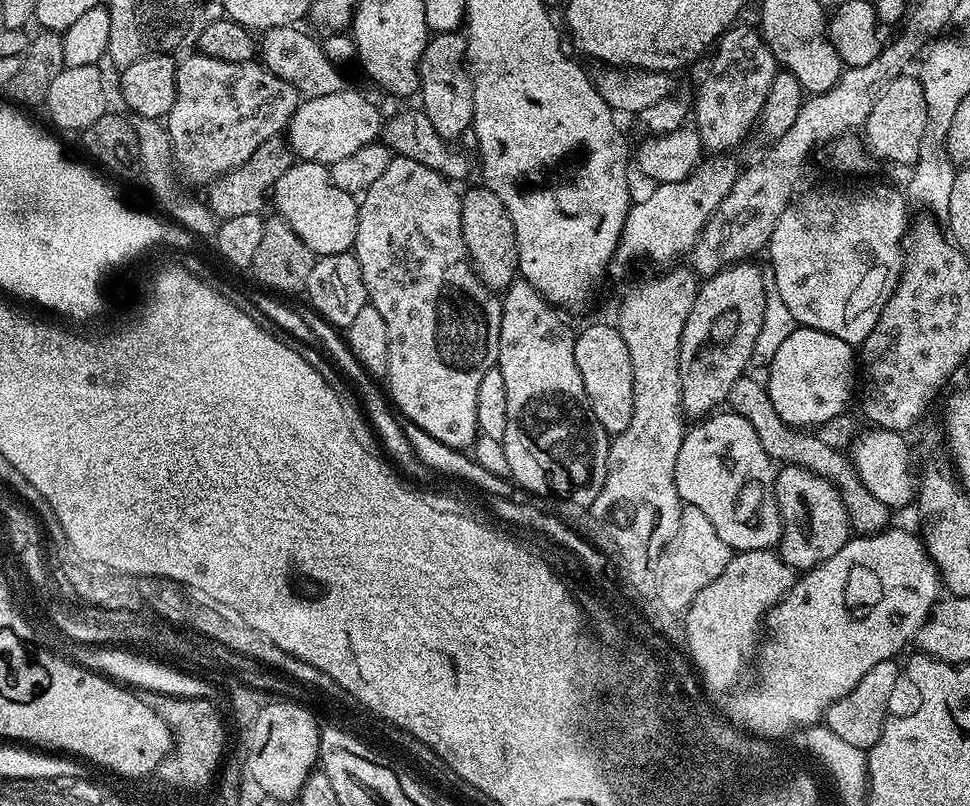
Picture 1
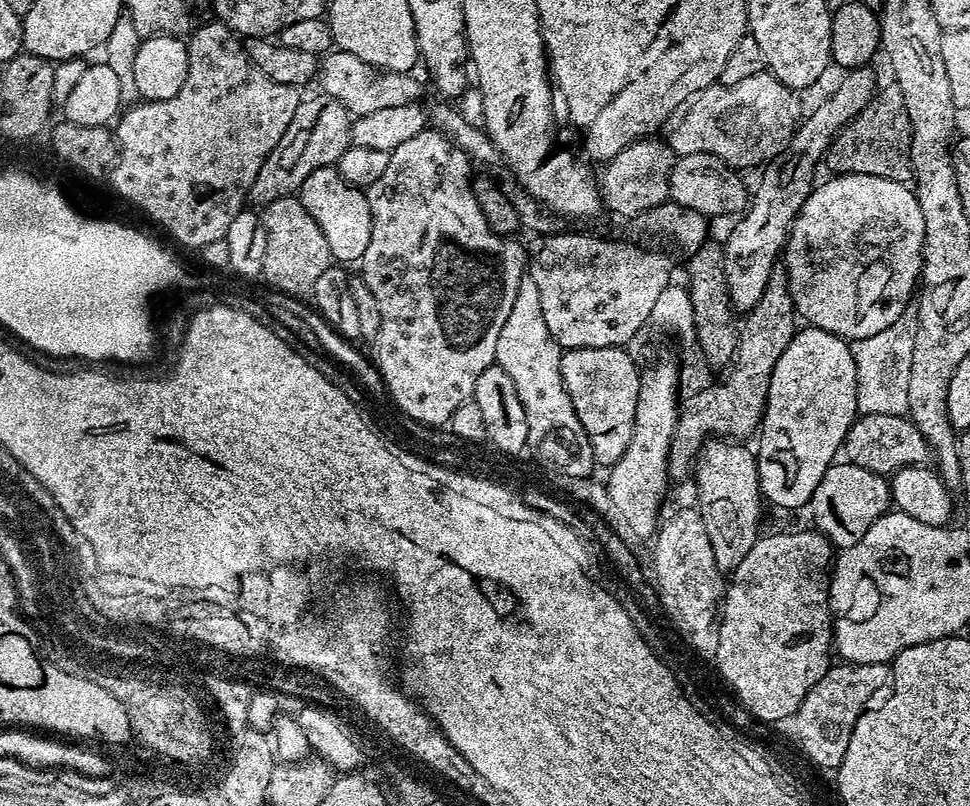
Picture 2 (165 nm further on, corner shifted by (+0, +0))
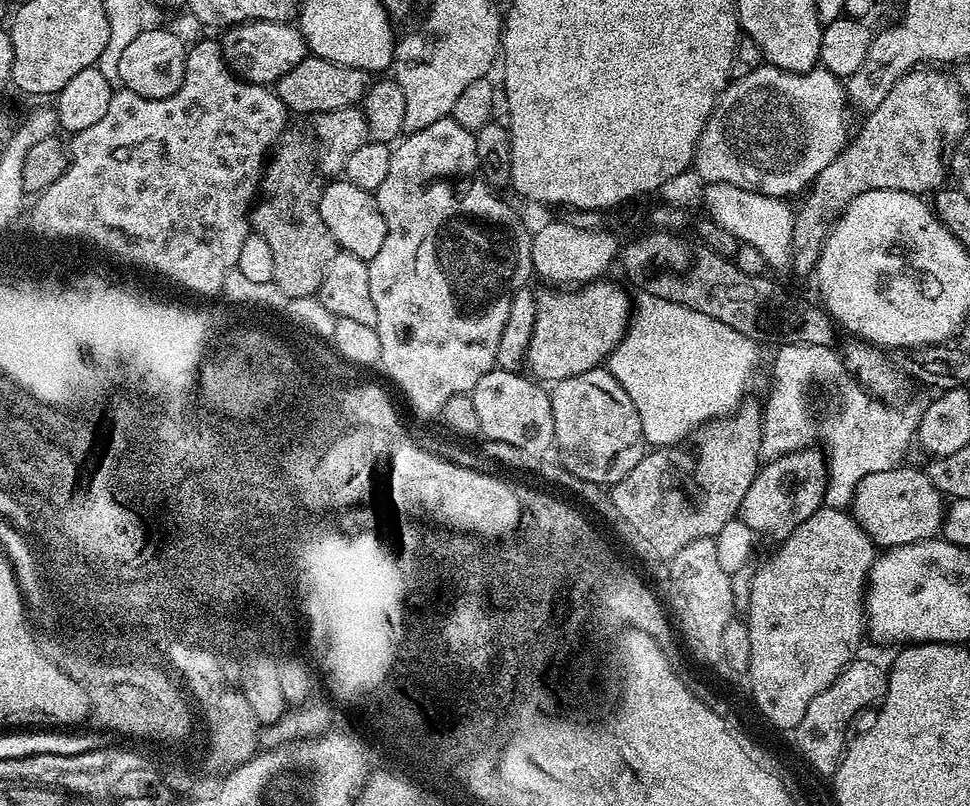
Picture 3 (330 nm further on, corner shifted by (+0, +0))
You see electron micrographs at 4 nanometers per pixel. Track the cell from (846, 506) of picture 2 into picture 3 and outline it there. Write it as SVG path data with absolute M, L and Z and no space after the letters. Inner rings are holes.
M904 467L866 474L852 495L852 516L880 550L933 539L944 522L946 500L934 482L930 482L927 471Z

